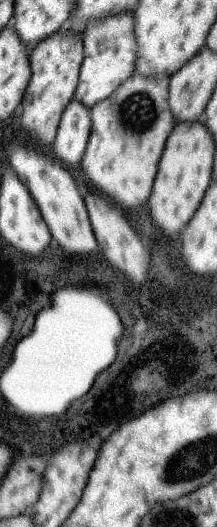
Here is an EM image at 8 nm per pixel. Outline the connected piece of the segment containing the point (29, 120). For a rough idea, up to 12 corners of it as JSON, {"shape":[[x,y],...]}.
{"shape":[[64,28],[31,49],[22,123],[53,145],[75,99],[85,41]]}

